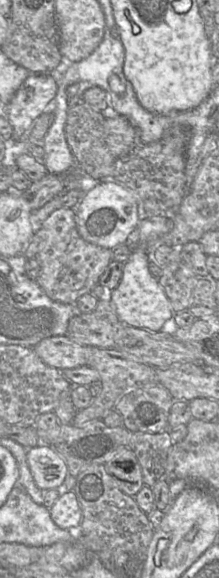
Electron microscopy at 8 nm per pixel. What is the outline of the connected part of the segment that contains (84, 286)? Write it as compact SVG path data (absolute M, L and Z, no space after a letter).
M74 208L52 212L42 223L45 240L39 245L36 254L41 270L34 280L50 299L67 304L75 304L82 295L92 292L112 258L111 249L91 244L80 236L75 215Z

